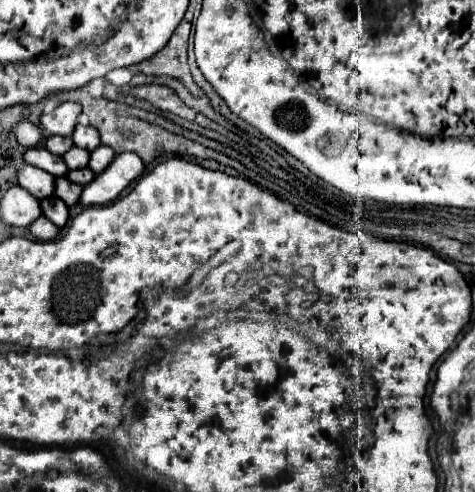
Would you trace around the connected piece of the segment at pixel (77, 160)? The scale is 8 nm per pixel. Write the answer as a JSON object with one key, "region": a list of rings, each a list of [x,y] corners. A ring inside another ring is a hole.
{"region":[[[72,146],[72,148],[64,154],[64,162],[66,162],[66,166],[68,166],[70,170],[74,170],[74,168],[84,168],[84,166],[88,166],[88,162],[90,162],[90,152],[86,152],[86,150],[78,148],[78,146]]]}

